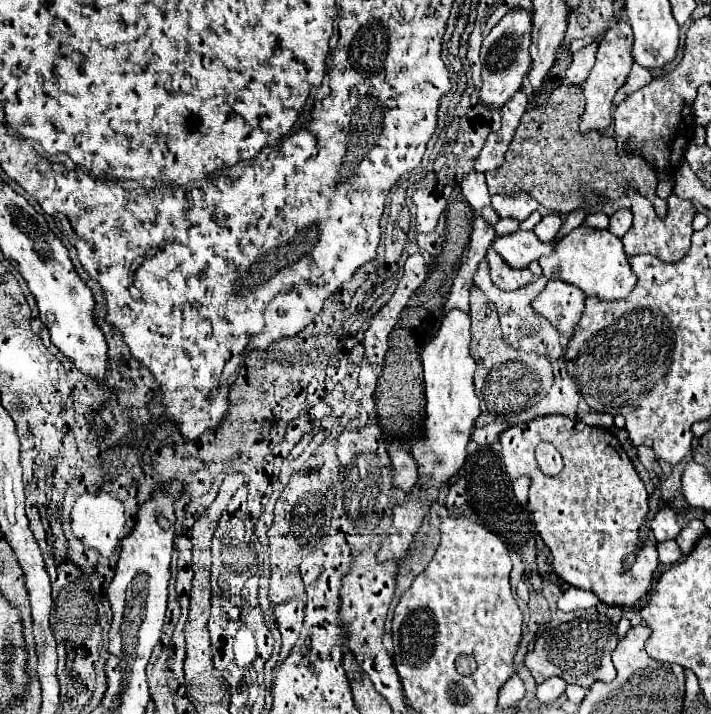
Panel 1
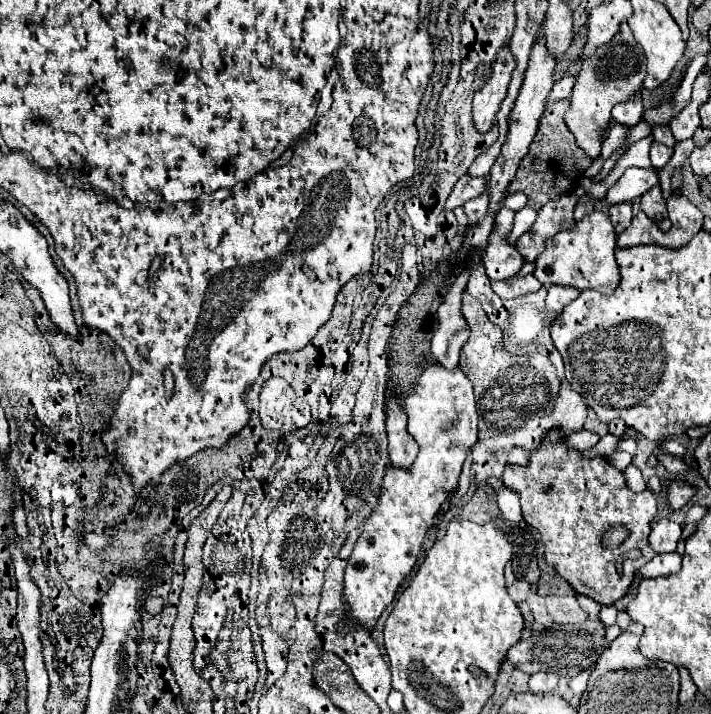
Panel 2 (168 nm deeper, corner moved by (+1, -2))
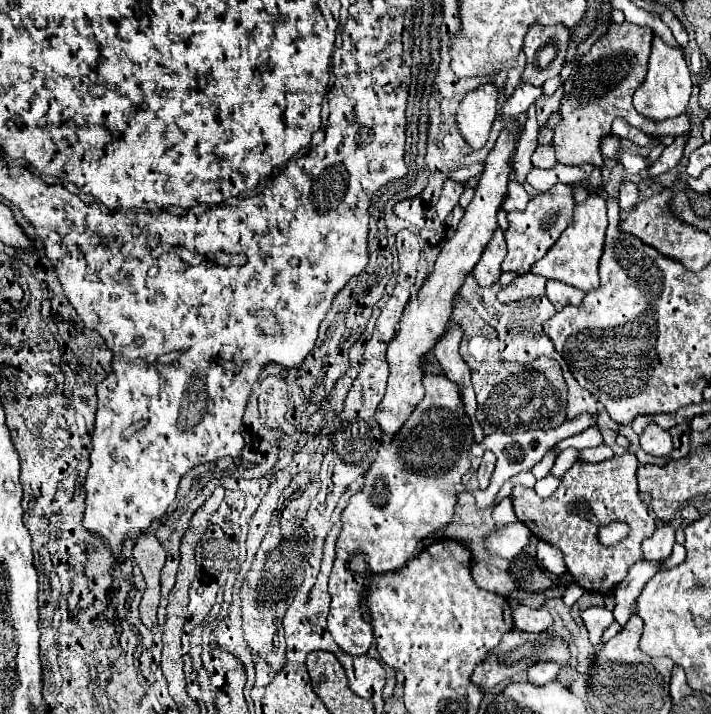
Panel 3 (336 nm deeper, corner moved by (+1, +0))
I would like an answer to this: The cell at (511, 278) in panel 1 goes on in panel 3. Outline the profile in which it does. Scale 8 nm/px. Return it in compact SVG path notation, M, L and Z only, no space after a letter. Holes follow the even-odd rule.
M523 273L513 283L501 287L497 291L497 299L501 303L511 303L511 301L527 299L527 297L545 295L545 283L547 283L545 277L537 277L533 273Z

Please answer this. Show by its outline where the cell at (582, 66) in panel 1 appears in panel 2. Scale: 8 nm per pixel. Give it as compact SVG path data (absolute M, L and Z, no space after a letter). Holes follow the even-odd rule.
M563 77L563 79L555 81L555 85L551 87L551 95L549 95L549 101L559 101L559 99L567 99L567 97L571 95L573 83L575 83L575 77Z

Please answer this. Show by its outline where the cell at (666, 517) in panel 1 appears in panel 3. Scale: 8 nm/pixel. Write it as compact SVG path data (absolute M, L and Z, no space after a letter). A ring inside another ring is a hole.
M663 525L663 527L657 527L655 533L643 541L641 549L645 553L645 559L663 561L665 557L669 557L673 545L675 545L675 527Z

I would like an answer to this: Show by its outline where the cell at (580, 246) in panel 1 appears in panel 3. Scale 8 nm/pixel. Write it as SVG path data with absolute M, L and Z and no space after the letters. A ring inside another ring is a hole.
M589 195L585 203L575 205L575 217L573 225L569 225L557 243L541 257L531 271L535 275L543 275L545 279L557 279L563 283L569 283L581 291L593 291L599 285L599 259L603 255L603 243L605 243L605 231L607 231L607 207L605 199L599 195Z

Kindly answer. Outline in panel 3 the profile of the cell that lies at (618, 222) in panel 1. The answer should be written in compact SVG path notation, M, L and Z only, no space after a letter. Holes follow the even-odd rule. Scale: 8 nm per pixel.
M625 181L621 185L621 195L619 195L619 207L621 207L621 211L631 211L637 201L639 201L639 189L637 189L637 185L631 183L631 181Z

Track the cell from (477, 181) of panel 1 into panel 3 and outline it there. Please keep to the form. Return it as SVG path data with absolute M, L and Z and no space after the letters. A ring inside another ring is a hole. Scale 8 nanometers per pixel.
M453 179L445 181L445 189L443 189L441 199L437 203L437 215L439 215L441 221L445 221L447 215L453 211L453 207L459 203L459 197L465 189L469 189L465 183L459 183L459 181L453 181Z

